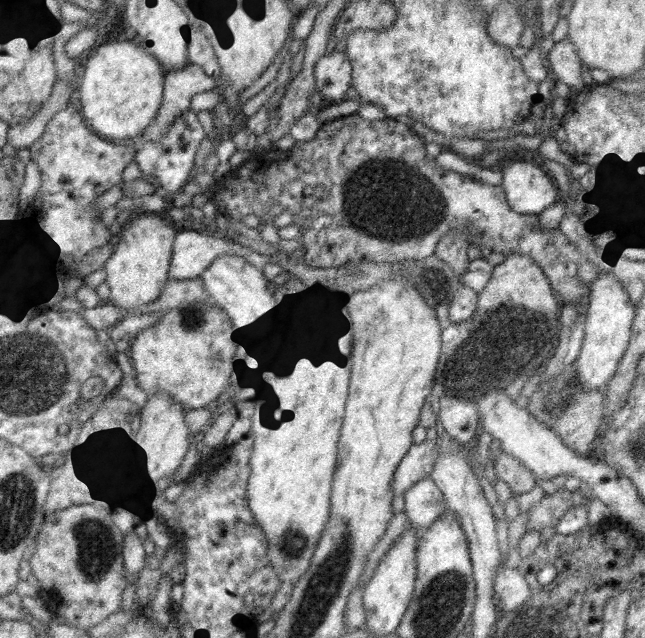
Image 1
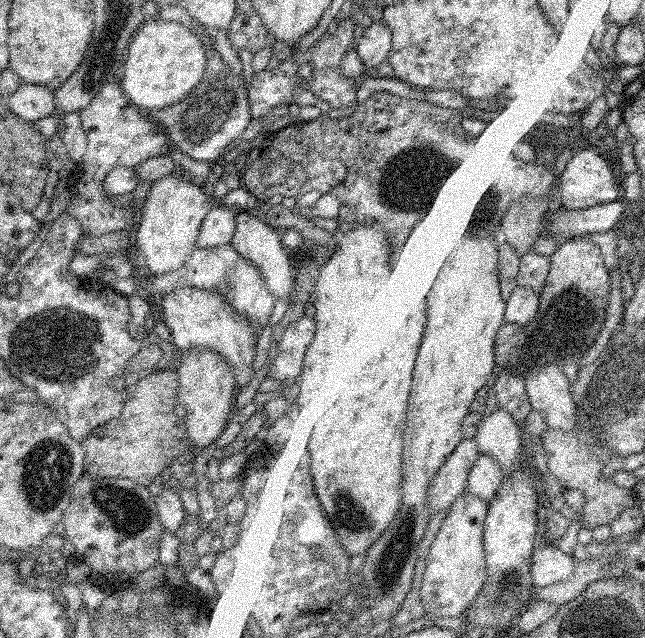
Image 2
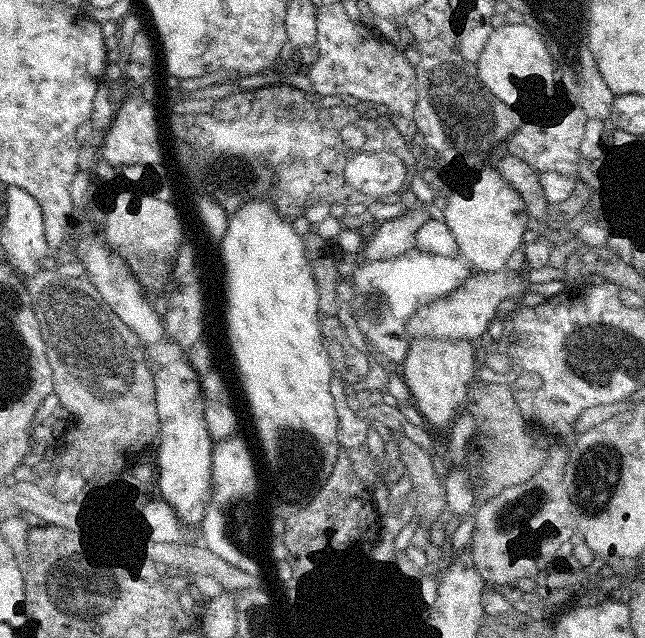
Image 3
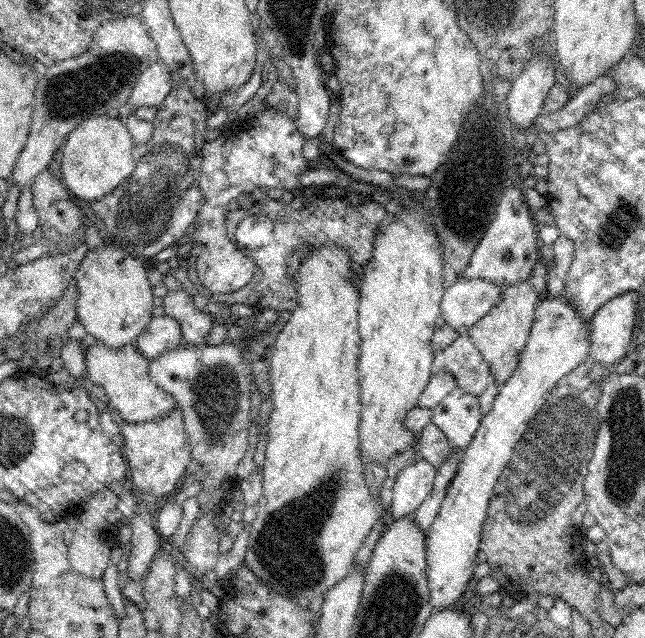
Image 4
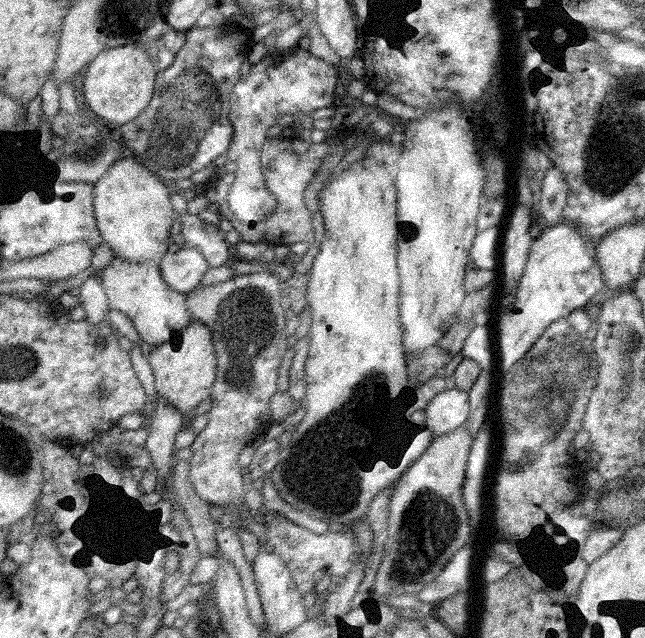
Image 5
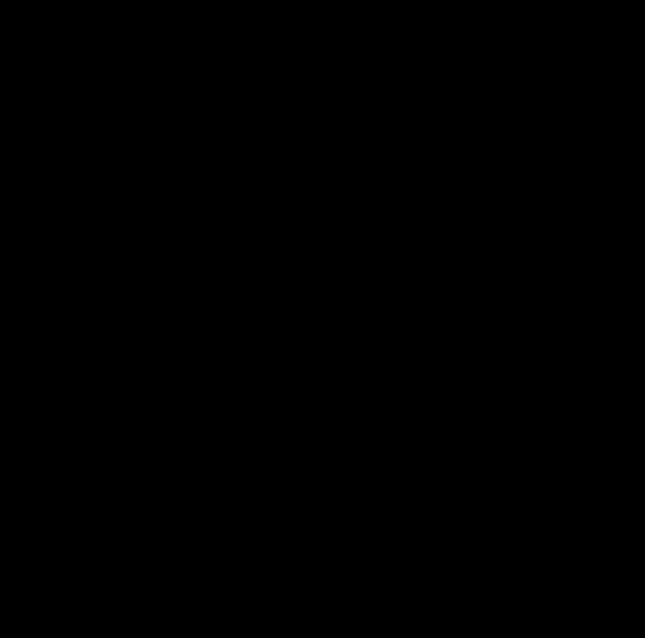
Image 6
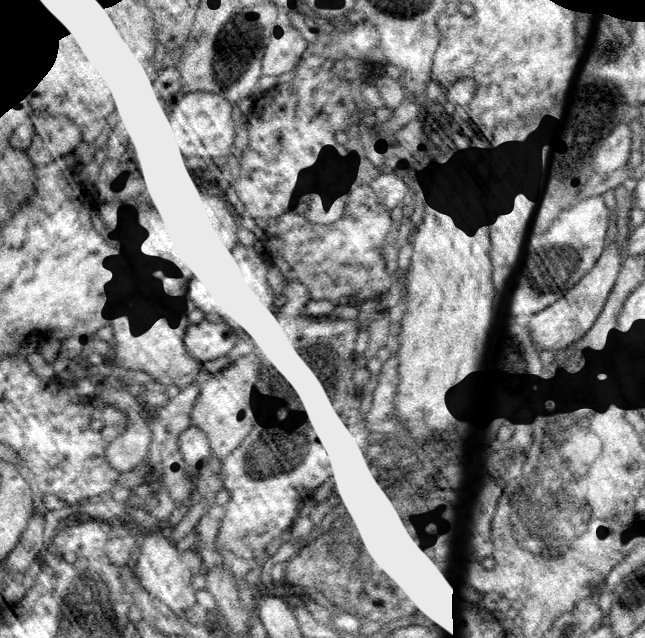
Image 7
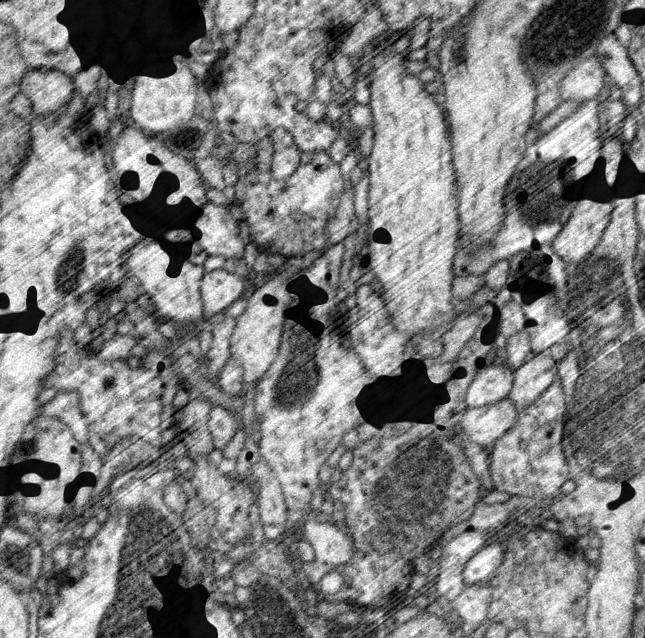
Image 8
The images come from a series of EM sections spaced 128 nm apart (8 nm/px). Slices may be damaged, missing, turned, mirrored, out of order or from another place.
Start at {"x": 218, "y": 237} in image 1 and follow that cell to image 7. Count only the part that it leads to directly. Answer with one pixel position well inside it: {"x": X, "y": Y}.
{"x": 207, "y": 341}

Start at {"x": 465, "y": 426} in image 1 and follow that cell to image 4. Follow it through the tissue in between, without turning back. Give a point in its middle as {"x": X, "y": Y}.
{"x": 433, "y": 446}

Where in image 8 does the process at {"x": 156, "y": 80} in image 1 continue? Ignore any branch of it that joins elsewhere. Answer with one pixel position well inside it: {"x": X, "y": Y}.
{"x": 163, "y": 96}

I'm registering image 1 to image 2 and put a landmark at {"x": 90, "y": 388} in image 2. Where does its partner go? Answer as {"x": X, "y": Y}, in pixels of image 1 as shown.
{"x": 52, "y": 413}

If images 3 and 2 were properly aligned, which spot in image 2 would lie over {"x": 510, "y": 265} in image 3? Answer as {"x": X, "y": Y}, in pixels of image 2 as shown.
{"x": 144, "y": 255}

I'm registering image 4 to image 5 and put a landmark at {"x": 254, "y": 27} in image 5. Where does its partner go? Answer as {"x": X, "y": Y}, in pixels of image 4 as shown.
{"x": 224, "y": 96}

